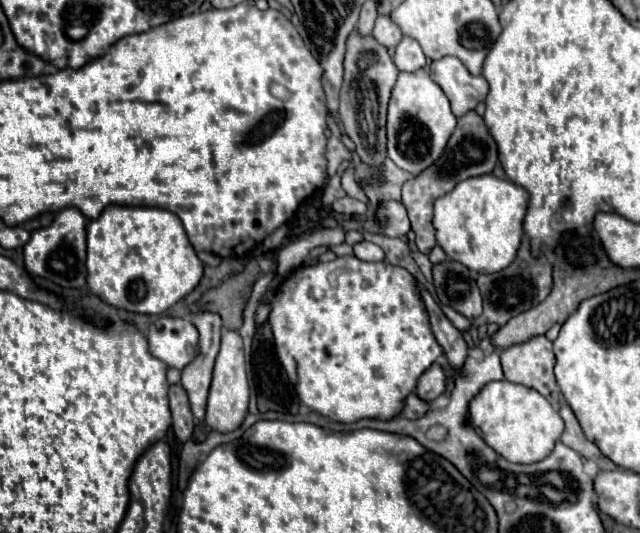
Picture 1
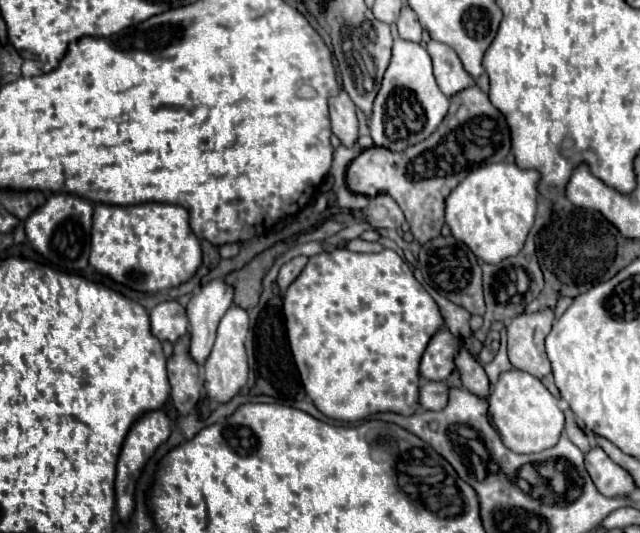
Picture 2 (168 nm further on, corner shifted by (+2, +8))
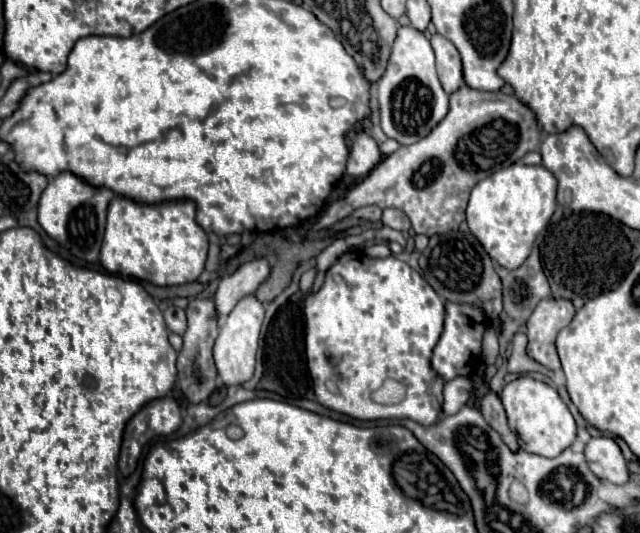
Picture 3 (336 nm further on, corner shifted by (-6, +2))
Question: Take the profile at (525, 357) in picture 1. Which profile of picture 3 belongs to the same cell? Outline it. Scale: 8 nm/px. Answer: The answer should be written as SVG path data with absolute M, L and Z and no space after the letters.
M546 298L540 300L526 324L528 334L528 354L544 364L546 368L558 372L560 360L556 352L556 334L570 324L576 310L570 300Z

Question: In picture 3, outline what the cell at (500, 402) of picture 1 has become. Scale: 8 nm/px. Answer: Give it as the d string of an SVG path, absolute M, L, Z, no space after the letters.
M518 376L516 380L508 382L500 394L500 400L504 404L510 428L518 434L520 448L532 454L540 454L546 458L554 458L562 454L566 448L572 446L576 440L576 422L568 410L568 406L562 402L556 388L548 386L546 382L534 380L532 376Z

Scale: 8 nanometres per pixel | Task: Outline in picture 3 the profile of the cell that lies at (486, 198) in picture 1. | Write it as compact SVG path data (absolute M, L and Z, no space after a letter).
M516 162L510 168L494 172L472 188L466 222L492 260L508 270L524 264L536 236L546 228L556 210L556 186L556 176L544 166Z

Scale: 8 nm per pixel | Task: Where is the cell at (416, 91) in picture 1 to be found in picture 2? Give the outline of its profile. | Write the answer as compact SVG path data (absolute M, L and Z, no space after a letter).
M394 40L392 60L384 74L380 92L374 100L374 110L370 118L370 136L374 146L388 148L392 152L402 152L434 134L444 116L448 114L450 100L440 92L436 78L432 74L432 60L428 52L406 40Z

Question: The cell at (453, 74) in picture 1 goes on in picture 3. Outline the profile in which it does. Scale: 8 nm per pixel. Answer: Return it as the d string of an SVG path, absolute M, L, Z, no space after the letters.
M432 34L430 42L432 42L434 54L436 54L436 70L438 70L440 84L446 94L452 94L454 90L458 90L464 84L460 54L458 54L456 46L440 34Z

